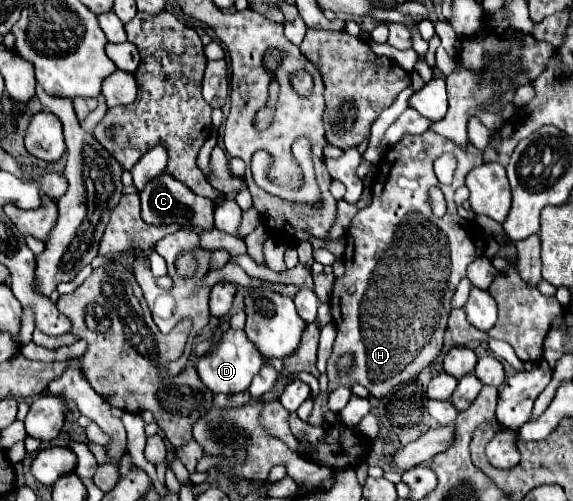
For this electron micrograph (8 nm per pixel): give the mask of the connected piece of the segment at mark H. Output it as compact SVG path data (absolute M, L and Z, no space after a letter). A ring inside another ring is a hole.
M427 130L425 134L419 134L419 136L405 134L379 160L379 170L377 170L373 186L371 186L371 194L373 194L371 204L355 214L349 230L345 232L345 238L347 238L347 250L343 256L345 274L335 280L331 300L329 300L333 322L337 328L337 338L333 344L333 352L329 356L331 368L335 368L337 358L343 356L345 352L351 352L355 356L355 366L345 376L337 376L337 372L333 372L329 376L329 386L325 392L319 392L319 396L315 398L313 412L307 420L311 426L323 426L323 424L333 426L335 424L335 412L329 410L327 398L337 386L361 384L369 390L371 396L383 398L395 386L417 378L419 372L425 370L429 364L433 364L435 358L441 354L443 334L445 334L447 318L451 312L451 304L449 304L451 296L453 296L459 280L465 278L467 266L473 260L481 258L483 248L485 248L485 244L483 244L485 234L481 232L481 228L469 220L463 220L457 214L457 206L453 202L453 192L455 192L455 188L463 186L467 172L473 170L475 166L483 164L481 154L483 152L477 150L469 142L467 142L467 148L463 150L455 142ZM443 152L453 152L459 160L459 166L457 166L453 184L451 186L441 184L441 190L447 200L447 214L443 218L437 218L431 212L429 188L439 186L439 180L433 172L433 162Z

